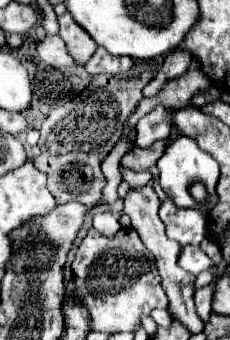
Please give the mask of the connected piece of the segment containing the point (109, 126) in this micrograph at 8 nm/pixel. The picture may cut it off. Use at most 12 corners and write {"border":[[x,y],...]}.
{"border":[[157,70],[93,76],[51,110],[33,164],[57,204],[93,208],[101,162]]}

